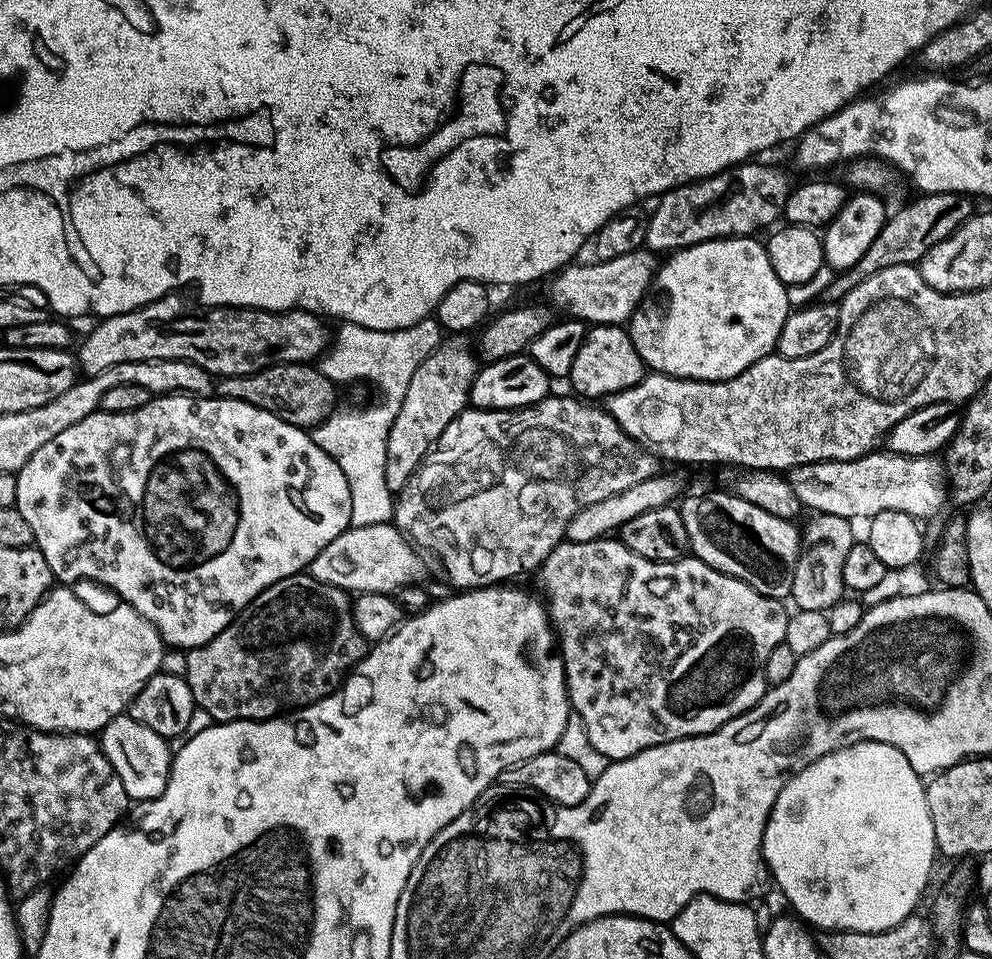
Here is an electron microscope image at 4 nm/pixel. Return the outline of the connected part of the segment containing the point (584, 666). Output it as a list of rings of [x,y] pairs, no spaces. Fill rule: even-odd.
[[[618,538],[577,544],[562,542],[540,563],[539,576],[541,588],[539,591],[548,610],[548,619],[552,621],[558,651],[564,663],[564,677],[571,711],[581,716],[586,734],[589,735],[590,745],[594,746],[600,754],[604,754],[610,762],[625,760],[650,746],[710,734],[734,717],[754,707],[770,687],[764,677],[766,658],[770,658],[770,650],[784,643],[789,609],[784,609],[785,605],[779,600],[771,600],[768,596],[758,594],[754,586],[706,566],[706,562],[697,560],[691,554],[685,555],[683,560],[658,562],[650,558],[642,558],[642,554],[634,554],[634,550],[630,550]]]

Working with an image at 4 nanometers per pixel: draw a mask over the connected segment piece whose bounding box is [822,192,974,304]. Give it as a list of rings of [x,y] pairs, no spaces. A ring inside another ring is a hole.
[[[930,192],[920,194],[915,197],[917,200],[909,202],[905,208],[900,208],[897,212],[893,211],[885,220],[882,230],[878,230],[878,238],[870,242],[870,250],[858,258],[854,266],[839,271],[833,275],[830,286],[822,295],[823,303],[836,304],[858,286],[870,274],[878,274],[886,266],[898,266],[899,264],[919,265],[921,258],[933,248],[938,246],[947,236],[952,236],[954,230],[961,228],[968,219],[974,214],[973,197],[966,196],[962,192]]]

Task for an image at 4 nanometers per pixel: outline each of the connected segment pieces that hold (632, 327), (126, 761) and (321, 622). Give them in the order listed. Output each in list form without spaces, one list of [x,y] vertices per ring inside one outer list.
[[[727,236],[717,240],[698,242],[694,246],[671,253],[665,259],[668,261],[665,264],[663,261],[657,267],[652,282],[648,286],[648,293],[644,295],[626,325],[630,338],[634,342],[634,350],[638,350],[645,369],[662,376],[677,376],[683,380],[729,380],[742,374],[742,370],[754,366],[754,362],[758,362],[764,356],[770,356],[776,352],[778,334],[782,334],[782,326],[790,311],[788,290],[778,278],[778,274],[774,274],[774,266],[770,266],[767,247],[761,241],[759,244],[758,241],[756,236]]]
[[[125,714],[113,718],[99,732],[98,739],[110,766],[114,766],[114,774],[122,778],[129,801],[153,800],[166,790],[174,752],[171,747],[168,749],[169,741],[165,737],[154,734],[154,730],[142,726],[142,722],[134,722],[132,716]]]
[[[301,574],[290,578],[282,578],[282,582],[274,582],[274,586],[262,590],[262,594],[258,594],[258,598],[254,598],[254,602],[247,604],[232,619],[230,626],[226,626],[226,630],[222,630],[222,634],[218,634],[218,638],[206,642],[206,646],[187,649],[184,658],[183,677],[190,686],[190,694],[194,694],[194,702],[197,708],[206,710],[206,714],[210,714],[213,721],[268,720],[272,716],[279,716],[287,713],[289,710],[305,708],[307,704],[313,704],[329,696],[331,692],[336,691],[343,684],[345,676],[352,671],[354,665],[364,656],[365,651],[366,641],[364,635],[356,629],[356,623],[352,618],[352,600],[349,593],[344,592],[338,586],[330,586],[326,582],[318,582],[310,574]]]

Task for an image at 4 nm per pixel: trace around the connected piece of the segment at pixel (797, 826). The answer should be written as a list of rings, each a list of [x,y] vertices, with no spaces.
[[[858,742],[837,752],[826,754],[818,758],[806,770],[802,770],[778,794],[778,802],[770,810],[770,818],[764,827],[764,863],[767,864],[771,879],[780,887],[782,895],[788,899],[788,904],[793,913],[805,924],[813,929],[820,928],[824,932],[845,932],[858,930],[859,932],[881,932],[898,926],[907,916],[913,915],[928,888],[928,879],[932,876],[932,867],[938,861],[938,849],[934,838],[934,822],[930,822],[930,806],[926,802],[926,784],[920,775],[910,766],[906,754],[886,742]]]

